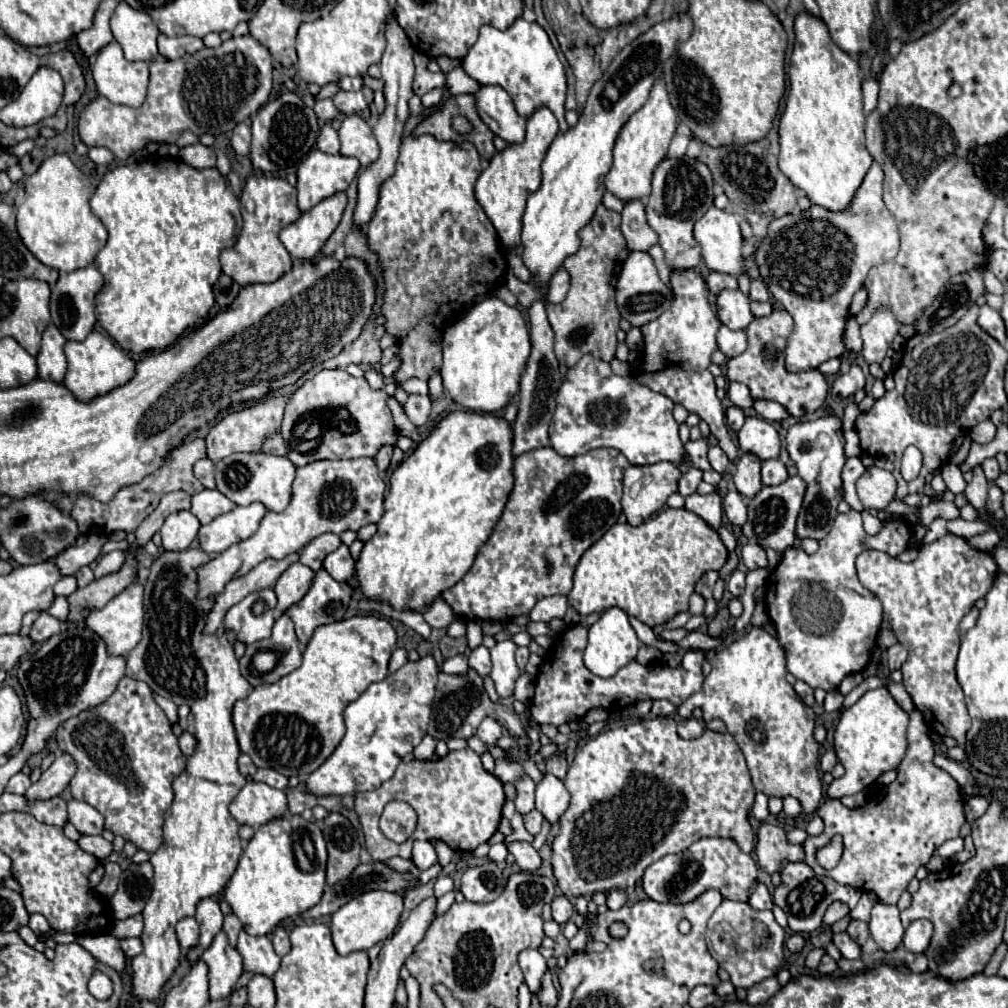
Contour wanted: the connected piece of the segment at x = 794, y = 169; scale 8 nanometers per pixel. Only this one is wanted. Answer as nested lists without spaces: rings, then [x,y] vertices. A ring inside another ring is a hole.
[[[801,11],[795,17],[795,45],[789,67],[789,95],[785,111],[779,119],[779,167],[789,177],[793,185],[803,189],[811,203],[817,203],[829,211],[843,211],[855,191],[859,189],[865,173],[869,171],[873,157],[865,147],[865,113],[861,101],[861,75],[859,63],[845,51],[841,51],[829,37],[827,25],[811,15]]]

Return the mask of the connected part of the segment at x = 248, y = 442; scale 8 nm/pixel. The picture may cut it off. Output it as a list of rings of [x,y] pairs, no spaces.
[[[275,397],[275,399],[265,399],[253,407],[247,407],[243,411],[231,411],[227,413],[219,423],[215,423],[207,435],[207,457],[211,461],[219,461],[227,455],[233,455],[237,451],[245,451],[245,453],[257,453],[261,451],[263,441],[277,433],[281,427],[281,419],[283,419],[283,409],[285,409],[287,399],[285,397]]]

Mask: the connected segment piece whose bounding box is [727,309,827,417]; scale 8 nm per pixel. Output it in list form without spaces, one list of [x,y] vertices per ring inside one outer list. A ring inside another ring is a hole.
[[[775,309],[769,317],[755,317],[749,323],[749,347],[745,353],[727,361],[727,379],[745,383],[753,399],[769,399],[781,403],[789,415],[803,417],[805,413],[817,411],[827,397],[827,381],[817,369],[787,373],[785,369],[785,345],[793,331],[793,317],[785,309]]]

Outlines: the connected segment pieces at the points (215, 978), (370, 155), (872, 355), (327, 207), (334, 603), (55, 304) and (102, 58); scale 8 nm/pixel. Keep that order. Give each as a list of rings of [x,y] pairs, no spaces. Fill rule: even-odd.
[[[225,931],[215,935],[211,947],[203,955],[203,961],[209,969],[209,997],[221,999],[229,995],[243,973],[243,963],[239,951],[229,945]]]
[[[347,115],[339,127],[341,155],[357,157],[363,167],[371,165],[379,155],[379,145],[371,127],[359,115]]]
[[[879,307],[875,315],[861,325],[861,339],[863,339],[863,349],[861,355],[865,357],[867,363],[881,363],[887,349],[891,347],[891,341],[899,333],[899,323],[889,307]]]
[[[335,193],[323,199],[313,209],[305,211],[297,221],[283,227],[279,231],[279,239],[289,251],[293,259],[313,259],[329,235],[335,231],[337,223],[341,221],[343,209],[347,205],[345,193]]]
[[[325,569],[317,571],[307,595],[285,611],[285,615],[293,619],[301,649],[307,647],[313,631],[319,625],[343,619],[351,593],[353,589],[347,583],[337,583]]]
[[[87,265],[83,269],[75,269],[71,273],[61,273],[55,287],[51,289],[51,319],[59,327],[65,339],[83,341],[95,325],[93,301],[97,291],[103,287],[103,275],[95,265]]]
[[[111,41],[99,51],[91,71],[99,95],[107,97],[111,103],[127,107],[143,105],[147,97],[149,67],[145,61],[127,61],[117,41]]]

